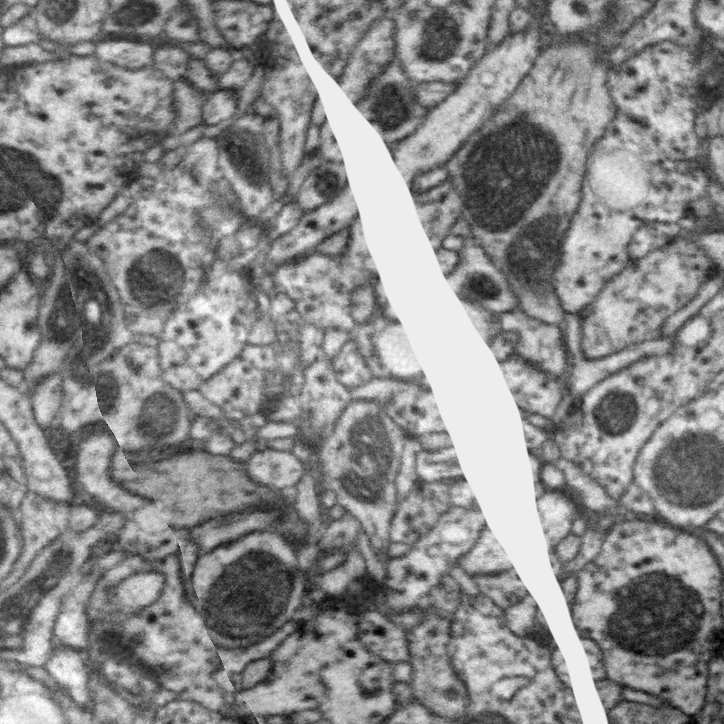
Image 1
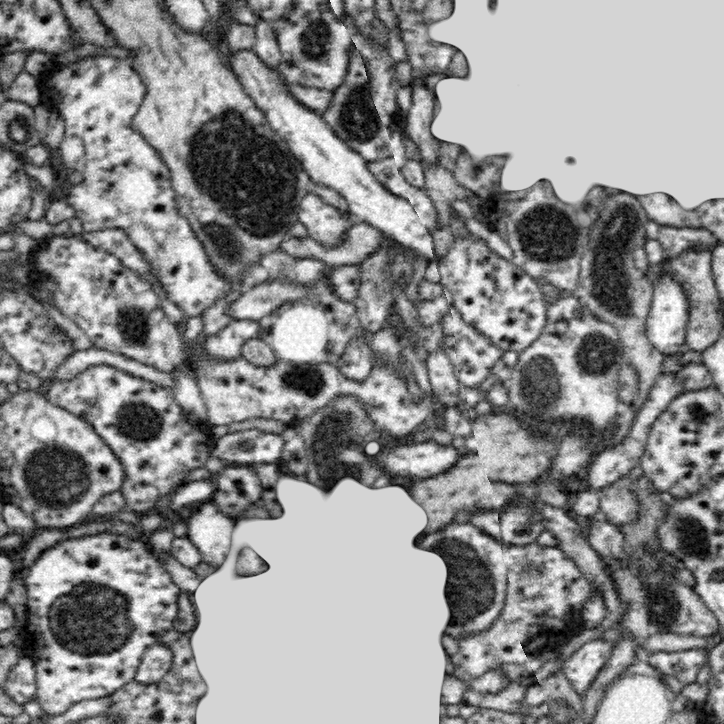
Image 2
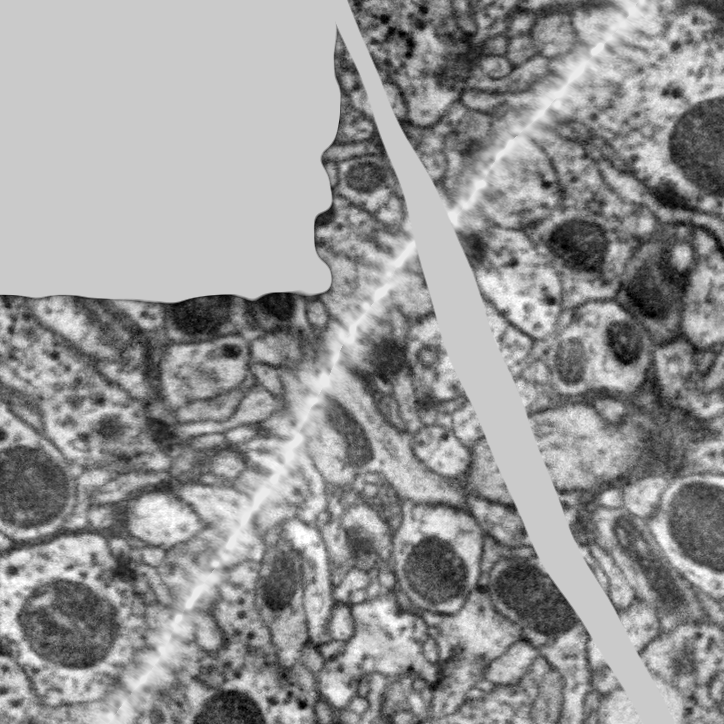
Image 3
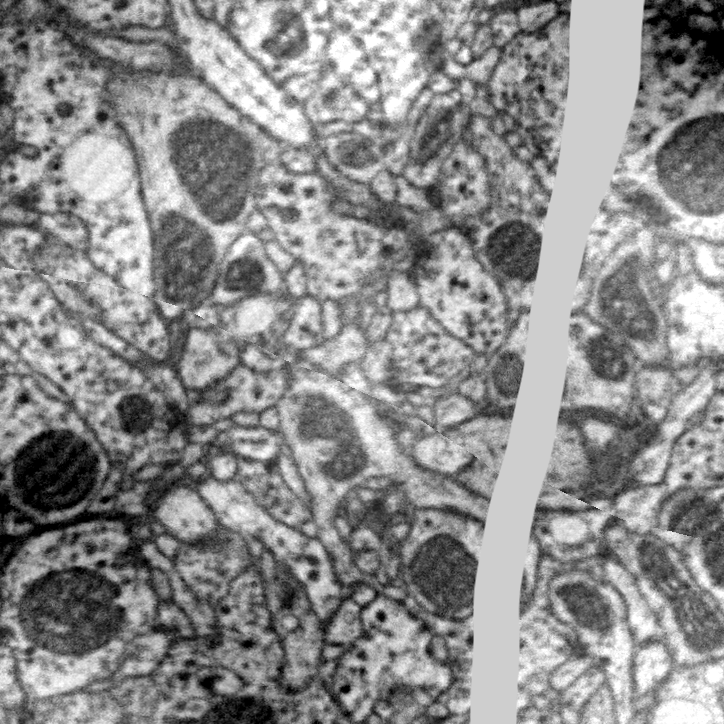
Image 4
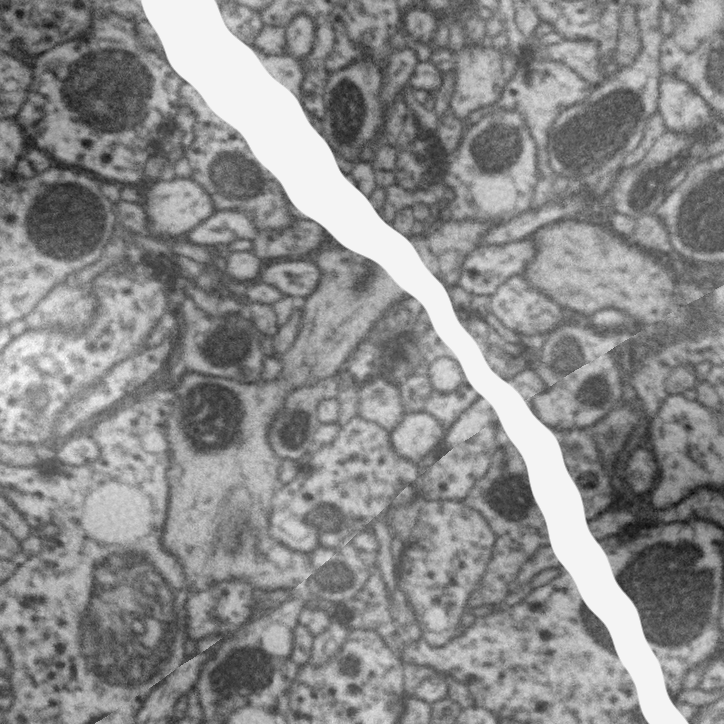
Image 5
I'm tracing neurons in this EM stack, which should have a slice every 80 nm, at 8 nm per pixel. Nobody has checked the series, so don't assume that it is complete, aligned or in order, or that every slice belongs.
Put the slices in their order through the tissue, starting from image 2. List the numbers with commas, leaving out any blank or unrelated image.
2, 1, 4, 3, 5

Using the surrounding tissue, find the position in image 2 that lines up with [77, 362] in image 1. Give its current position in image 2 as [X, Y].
[607, 349]

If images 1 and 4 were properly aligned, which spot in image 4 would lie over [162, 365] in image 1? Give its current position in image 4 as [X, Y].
[508, 331]

